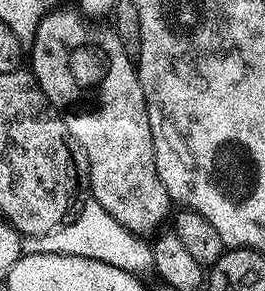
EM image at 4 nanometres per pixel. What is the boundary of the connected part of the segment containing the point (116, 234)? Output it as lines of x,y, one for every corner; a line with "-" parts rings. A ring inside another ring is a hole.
89,198
87,202
76,220
73,218
67,225
61,225
45,235
27,236
22,243
23,250
29,255
77,255
97,259
106,265
114,265
118,269
133,273
149,270
152,267
149,240
118,225
118,221
114,221
114,217
110,217
110,213
106,213
106,209
102,209
96,199

